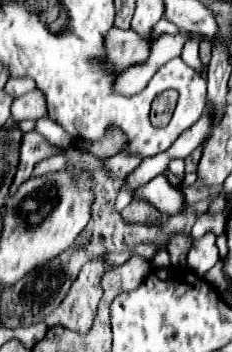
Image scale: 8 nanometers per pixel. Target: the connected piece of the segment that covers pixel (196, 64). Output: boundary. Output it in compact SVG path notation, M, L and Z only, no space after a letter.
M185 34L187 36L187 41L181 50L181 58L191 66L191 68L195 68L197 72L201 72L203 74L203 68L205 68L205 64L201 62L201 58L199 58L199 40L191 34Z

